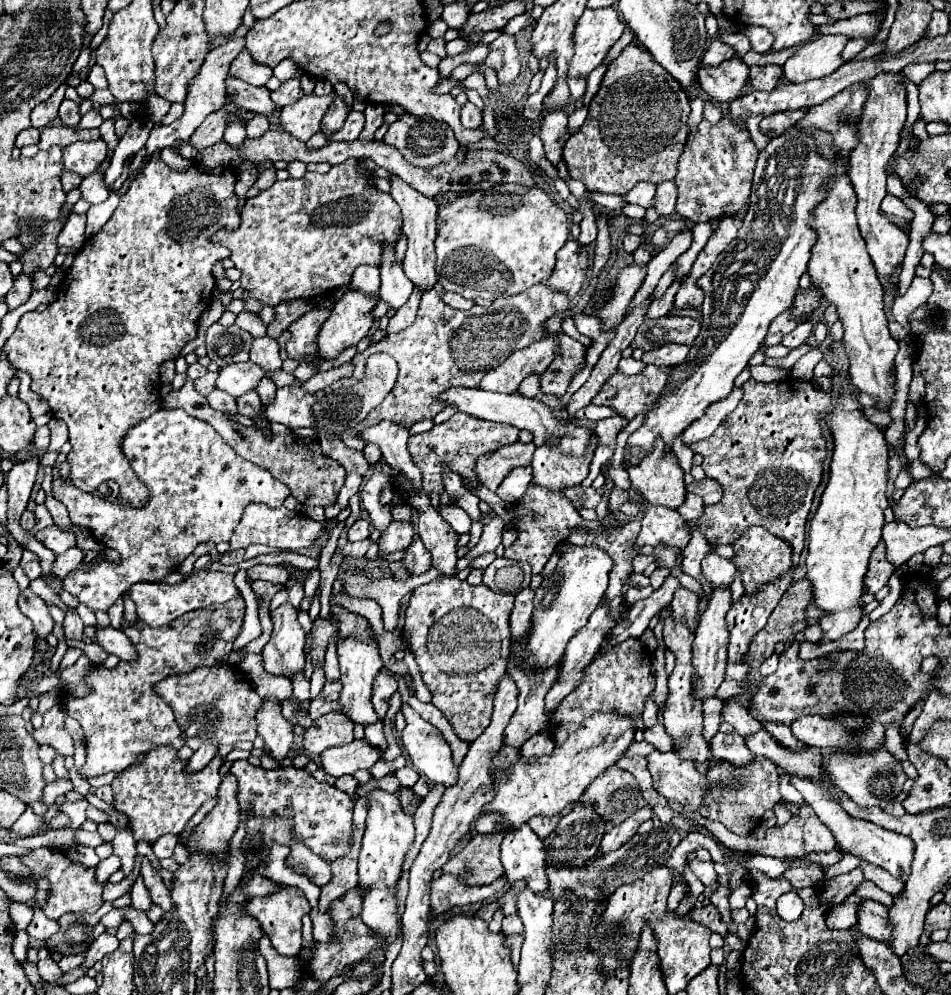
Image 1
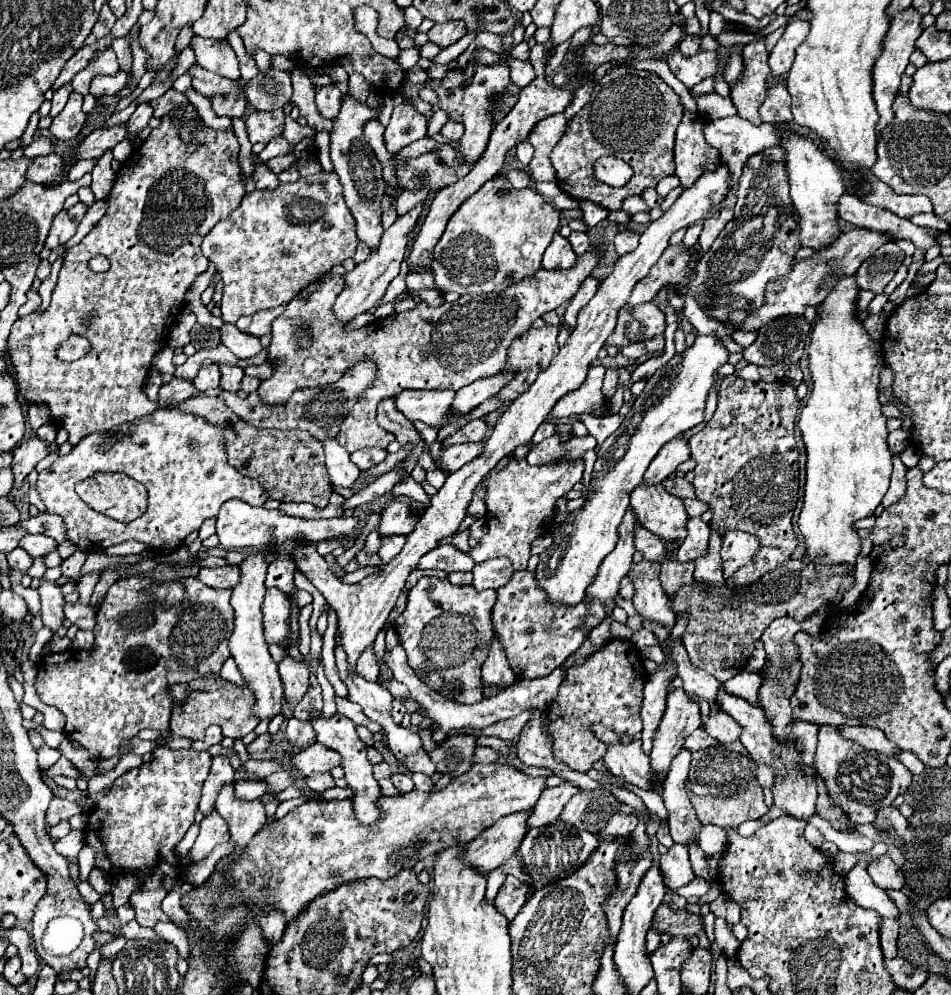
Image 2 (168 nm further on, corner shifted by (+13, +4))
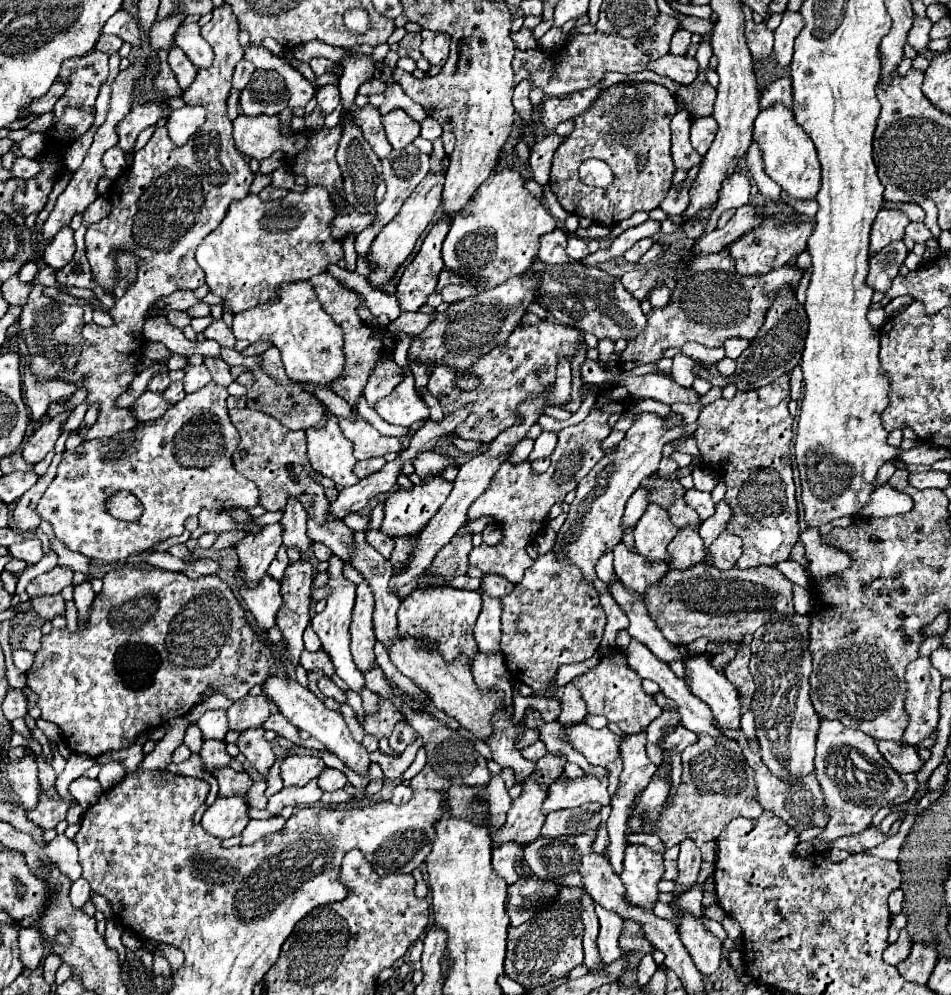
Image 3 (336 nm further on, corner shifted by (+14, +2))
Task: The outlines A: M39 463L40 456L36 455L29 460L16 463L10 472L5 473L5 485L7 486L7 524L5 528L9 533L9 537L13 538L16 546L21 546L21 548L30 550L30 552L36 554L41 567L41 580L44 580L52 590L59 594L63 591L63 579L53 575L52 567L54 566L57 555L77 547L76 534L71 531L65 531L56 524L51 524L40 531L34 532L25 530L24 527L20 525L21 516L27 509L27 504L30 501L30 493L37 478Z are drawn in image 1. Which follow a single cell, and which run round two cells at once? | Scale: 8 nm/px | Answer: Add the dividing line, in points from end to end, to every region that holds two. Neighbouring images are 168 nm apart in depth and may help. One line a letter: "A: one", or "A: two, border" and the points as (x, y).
A: two, border (34, 532), (34, 536), (56, 555)

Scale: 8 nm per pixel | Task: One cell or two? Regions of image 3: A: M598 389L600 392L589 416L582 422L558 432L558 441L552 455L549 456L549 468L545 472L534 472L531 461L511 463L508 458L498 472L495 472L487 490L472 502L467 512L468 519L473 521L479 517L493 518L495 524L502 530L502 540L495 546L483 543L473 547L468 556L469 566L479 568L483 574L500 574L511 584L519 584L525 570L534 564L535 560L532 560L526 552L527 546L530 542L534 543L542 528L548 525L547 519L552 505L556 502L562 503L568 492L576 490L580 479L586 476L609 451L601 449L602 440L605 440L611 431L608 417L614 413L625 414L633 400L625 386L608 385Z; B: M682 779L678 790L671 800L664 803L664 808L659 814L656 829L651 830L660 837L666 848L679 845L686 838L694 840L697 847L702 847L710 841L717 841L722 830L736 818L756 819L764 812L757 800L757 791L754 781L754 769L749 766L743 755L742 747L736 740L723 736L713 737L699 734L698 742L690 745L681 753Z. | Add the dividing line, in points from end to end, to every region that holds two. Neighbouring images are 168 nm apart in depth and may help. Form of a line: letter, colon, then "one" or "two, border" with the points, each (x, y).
A: one
B: one

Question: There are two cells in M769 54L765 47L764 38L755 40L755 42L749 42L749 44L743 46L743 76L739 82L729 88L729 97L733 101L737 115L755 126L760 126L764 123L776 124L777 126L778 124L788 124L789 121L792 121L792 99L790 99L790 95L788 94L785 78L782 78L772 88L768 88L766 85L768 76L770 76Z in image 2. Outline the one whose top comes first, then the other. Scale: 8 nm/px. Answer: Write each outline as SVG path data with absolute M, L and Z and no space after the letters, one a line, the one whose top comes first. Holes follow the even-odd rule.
M764 38L743 46L743 76L729 88L729 97L733 101L737 115L755 126L764 124L758 110L768 90L766 81L770 76L769 54Z
M782 78L777 85L768 88L758 112L764 123L776 124L777 126L792 121L791 106L792 99L787 91L785 78Z

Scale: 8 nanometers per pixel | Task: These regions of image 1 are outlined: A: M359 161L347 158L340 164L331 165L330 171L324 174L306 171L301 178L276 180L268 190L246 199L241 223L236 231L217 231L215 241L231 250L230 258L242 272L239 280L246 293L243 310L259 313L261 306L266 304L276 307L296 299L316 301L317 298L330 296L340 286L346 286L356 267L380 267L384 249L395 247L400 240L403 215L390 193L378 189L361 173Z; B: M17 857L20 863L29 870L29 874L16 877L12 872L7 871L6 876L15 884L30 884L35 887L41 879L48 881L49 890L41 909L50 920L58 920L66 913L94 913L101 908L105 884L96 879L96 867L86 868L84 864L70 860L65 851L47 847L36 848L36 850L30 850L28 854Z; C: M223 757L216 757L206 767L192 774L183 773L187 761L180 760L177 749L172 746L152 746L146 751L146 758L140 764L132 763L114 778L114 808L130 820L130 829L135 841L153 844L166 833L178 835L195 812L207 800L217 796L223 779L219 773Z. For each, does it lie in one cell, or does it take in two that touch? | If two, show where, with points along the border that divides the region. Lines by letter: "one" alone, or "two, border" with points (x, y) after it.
A: one
B: one
C: one

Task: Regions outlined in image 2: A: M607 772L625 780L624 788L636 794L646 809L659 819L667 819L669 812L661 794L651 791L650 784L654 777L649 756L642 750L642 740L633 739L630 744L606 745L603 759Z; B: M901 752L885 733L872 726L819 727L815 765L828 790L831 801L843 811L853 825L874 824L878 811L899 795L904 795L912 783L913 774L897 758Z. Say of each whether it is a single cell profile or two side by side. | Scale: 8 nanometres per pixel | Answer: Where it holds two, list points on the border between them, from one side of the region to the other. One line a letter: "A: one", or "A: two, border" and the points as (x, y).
A: two, border (625, 782), (633, 783), (644, 790), (650, 790)
B: two, border (839, 728), (841, 734), (847, 739), (858, 742), (869, 750), (893, 757)

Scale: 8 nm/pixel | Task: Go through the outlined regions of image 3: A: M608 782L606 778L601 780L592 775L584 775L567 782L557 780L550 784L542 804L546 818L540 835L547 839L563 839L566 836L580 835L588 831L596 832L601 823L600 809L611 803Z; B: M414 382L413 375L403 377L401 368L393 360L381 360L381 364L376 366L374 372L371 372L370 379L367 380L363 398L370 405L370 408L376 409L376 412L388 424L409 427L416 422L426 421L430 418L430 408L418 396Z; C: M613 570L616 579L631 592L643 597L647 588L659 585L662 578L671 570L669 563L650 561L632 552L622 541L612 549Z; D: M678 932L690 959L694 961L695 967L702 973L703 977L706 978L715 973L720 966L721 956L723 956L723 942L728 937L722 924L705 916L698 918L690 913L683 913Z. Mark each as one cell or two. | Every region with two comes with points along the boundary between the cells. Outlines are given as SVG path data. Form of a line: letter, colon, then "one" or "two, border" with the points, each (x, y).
A: two, border (602, 806), (598, 802), (586, 802), (575, 807), (550, 811), (546, 815)
B: two, border (403, 377), (400, 383), (374, 405), (375, 408)
C: one
D: two, border (701, 918), (703, 926), (711, 931), (722, 944)

